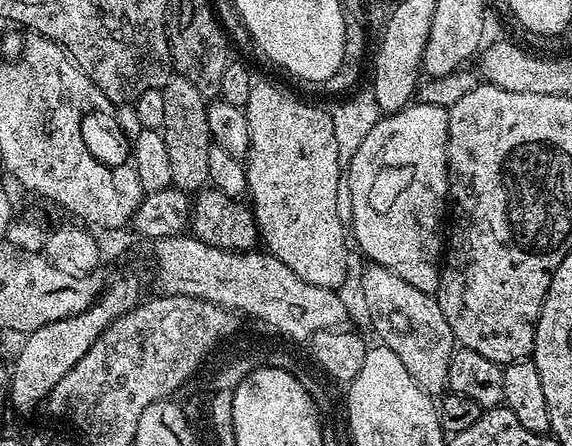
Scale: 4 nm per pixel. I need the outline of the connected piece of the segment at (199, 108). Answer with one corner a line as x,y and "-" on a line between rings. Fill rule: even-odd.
174,73
173,77
167,80
167,84
161,87
163,92
164,115
160,131
163,140
167,144
168,167
171,168
171,183
176,189
186,192
197,192
209,182
209,169
207,168
207,156
211,139
207,128
207,100
182,74

